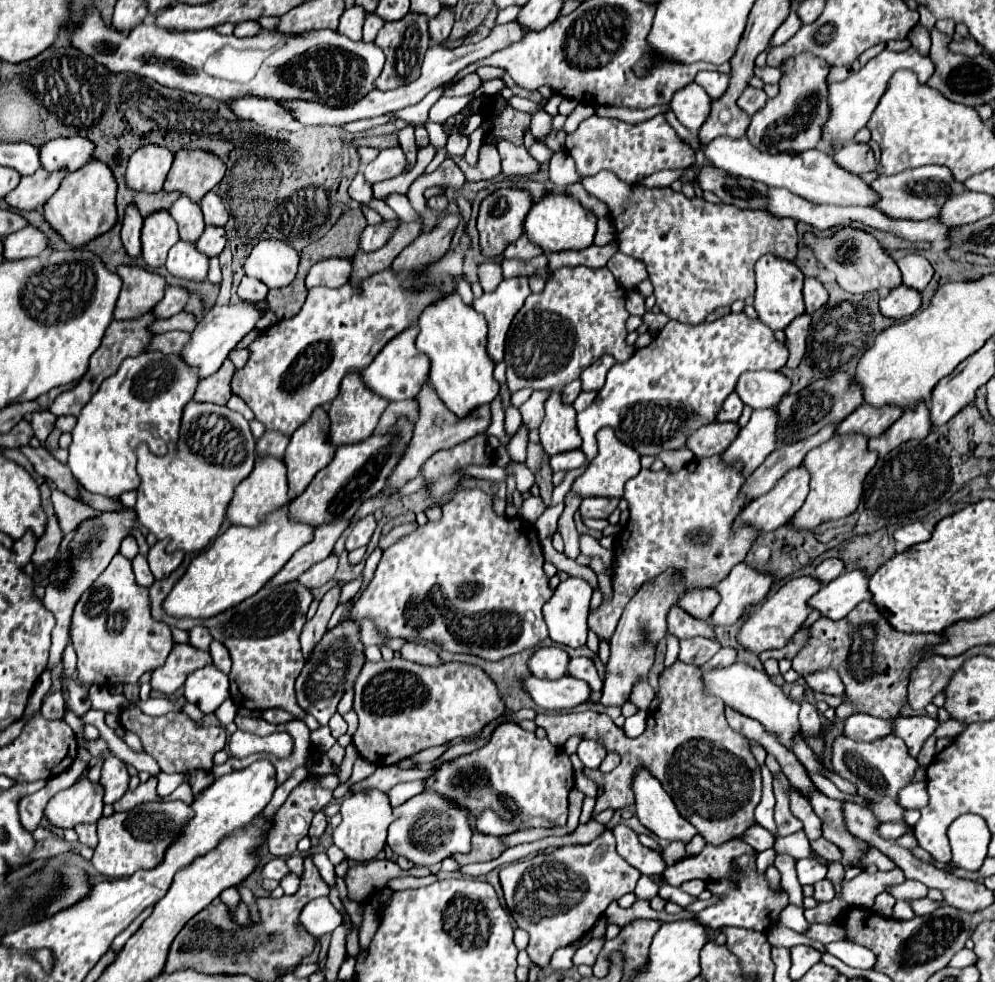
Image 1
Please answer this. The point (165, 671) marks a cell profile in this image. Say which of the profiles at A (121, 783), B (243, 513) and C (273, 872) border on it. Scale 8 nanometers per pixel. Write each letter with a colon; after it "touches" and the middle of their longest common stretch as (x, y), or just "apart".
A: apart
B: apart
C: apart

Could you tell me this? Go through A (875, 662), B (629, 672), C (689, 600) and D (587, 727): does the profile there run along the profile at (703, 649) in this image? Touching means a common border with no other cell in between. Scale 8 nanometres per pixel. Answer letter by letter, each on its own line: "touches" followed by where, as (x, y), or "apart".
A: apart
B: apart
C: apart
D: touches (689, 663)

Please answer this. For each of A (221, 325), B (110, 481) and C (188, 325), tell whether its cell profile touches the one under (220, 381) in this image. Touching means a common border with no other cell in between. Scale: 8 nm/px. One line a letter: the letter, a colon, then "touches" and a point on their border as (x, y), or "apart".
A: touches (215, 371)
B: touches (196, 388)
C: apart

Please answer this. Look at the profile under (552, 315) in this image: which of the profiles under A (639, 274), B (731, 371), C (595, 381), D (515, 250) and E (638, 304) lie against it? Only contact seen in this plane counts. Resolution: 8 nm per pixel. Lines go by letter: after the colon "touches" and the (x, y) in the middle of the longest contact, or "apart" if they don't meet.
A: touches (616, 278)
B: touches (627, 358)
C: touches (596, 360)
D: apart
E: touches (625, 305)

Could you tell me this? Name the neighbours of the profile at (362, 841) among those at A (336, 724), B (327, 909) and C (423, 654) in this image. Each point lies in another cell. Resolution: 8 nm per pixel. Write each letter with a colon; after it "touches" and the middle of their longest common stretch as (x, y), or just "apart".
A: apart
B: apart
C: apart

